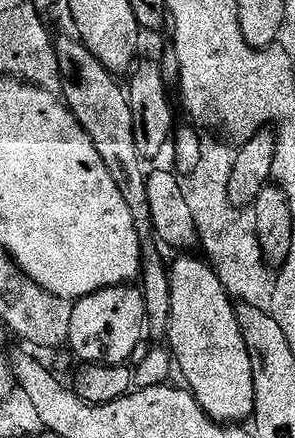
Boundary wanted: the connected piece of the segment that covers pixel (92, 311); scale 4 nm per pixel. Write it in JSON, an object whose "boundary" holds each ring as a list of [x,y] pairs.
{"boundary":[[[139,286],[107,287],[73,302],[67,346],[81,364],[127,364],[138,343],[146,339],[147,318]]]}

